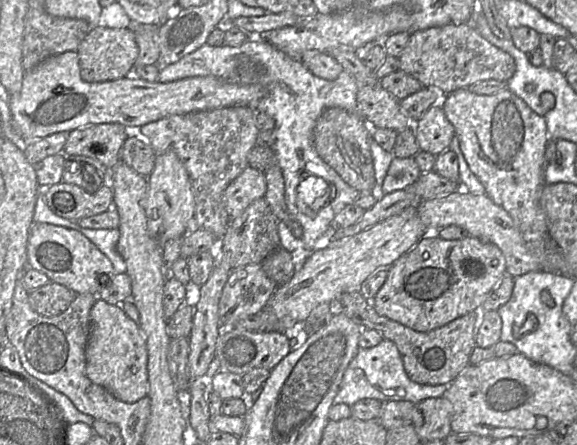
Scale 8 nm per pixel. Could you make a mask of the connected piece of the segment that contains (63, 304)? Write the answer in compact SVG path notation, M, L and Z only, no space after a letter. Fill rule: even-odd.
M50 281L35 290L29 290L29 303L39 315L56 317L69 308L77 295L68 287Z

